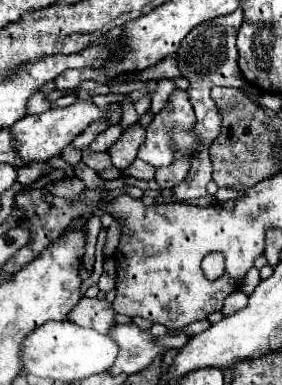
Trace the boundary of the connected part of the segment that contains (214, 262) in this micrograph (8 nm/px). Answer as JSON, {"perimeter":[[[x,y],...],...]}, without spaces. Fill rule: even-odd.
{"perimeter":[[[220,252],[208,254],[201,263],[201,268],[209,280],[215,280],[224,273],[225,259]]]}

